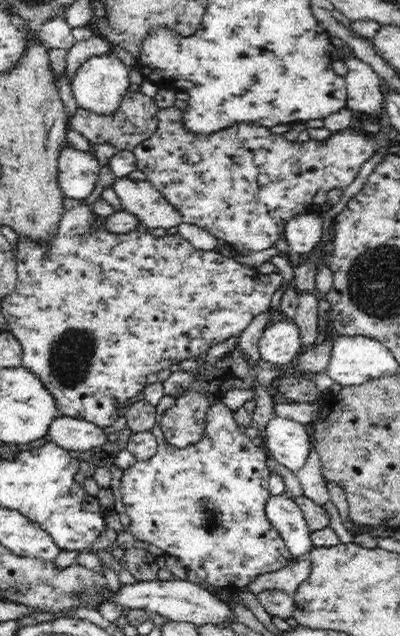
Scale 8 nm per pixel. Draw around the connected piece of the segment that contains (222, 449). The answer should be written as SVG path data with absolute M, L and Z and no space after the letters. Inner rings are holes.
M214 399L214 403L210 405L210 409L208 409L206 413L203 437L198 443L194 443L192 446L174 448L172 445L169 445L165 441L165 435L163 434L158 421L156 421L156 425L151 431L157 437L157 450L155 455L146 461L138 460L135 464L125 469L119 487L120 492L122 492L122 503L126 508L126 514L128 514L130 520L132 520L128 531L136 540L152 544L162 549L165 556L176 558L178 562L187 568L187 570L194 571L201 582L236 591L246 587L258 577L266 573L279 571L296 561L290 551L288 551L288 548L286 548L286 543L282 540L279 532L267 519L265 509L271 497L269 490L269 475L271 473L268 471L268 466L266 466L266 455L261 448L254 445L252 438L248 438L244 433L238 430L238 424L234 419L234 414L232 414L232 410L230 410L228 406L223 404L222 401L219 401L219 399Z

